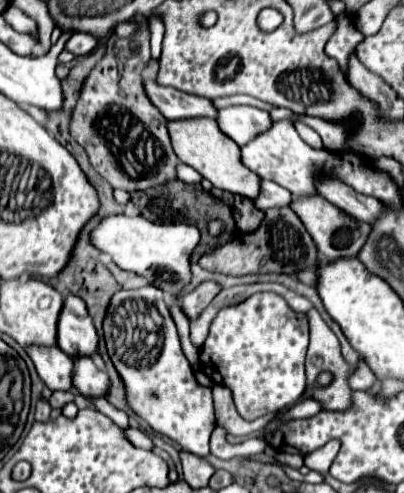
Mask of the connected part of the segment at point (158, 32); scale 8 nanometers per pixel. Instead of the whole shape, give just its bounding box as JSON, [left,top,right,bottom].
[150,17,164,59]

